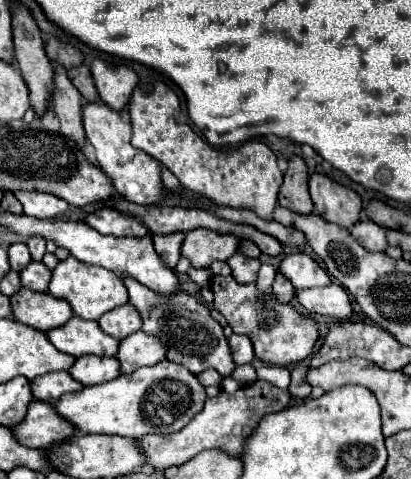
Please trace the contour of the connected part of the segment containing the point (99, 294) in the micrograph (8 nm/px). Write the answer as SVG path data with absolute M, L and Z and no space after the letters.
M67 257L65 261L59 261L59 265L53 269L53 277L49 281L47 293L55 295L57 299L65 299L71 305L73 315L81 319L99 319L103 313L119 305L125 305L129 301L127 289L115 273L97 265L87 265L75 257Z

